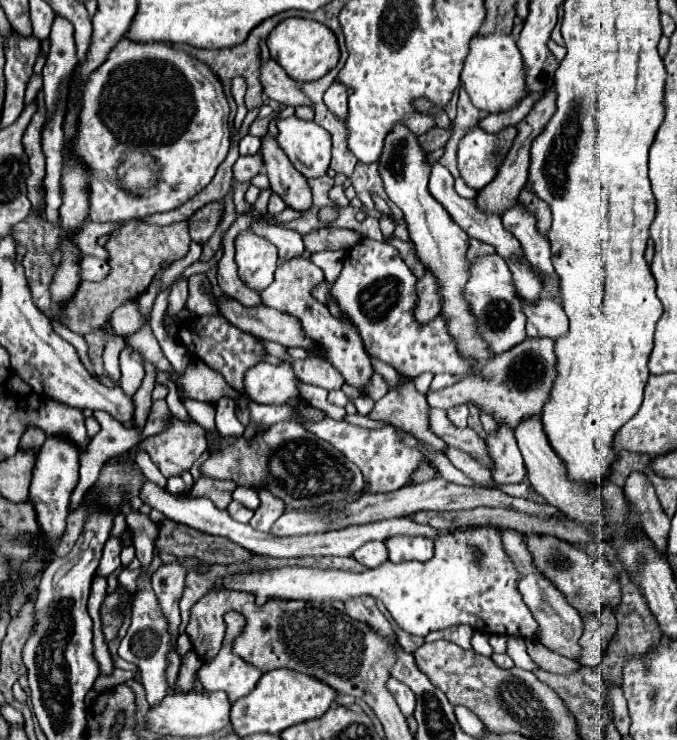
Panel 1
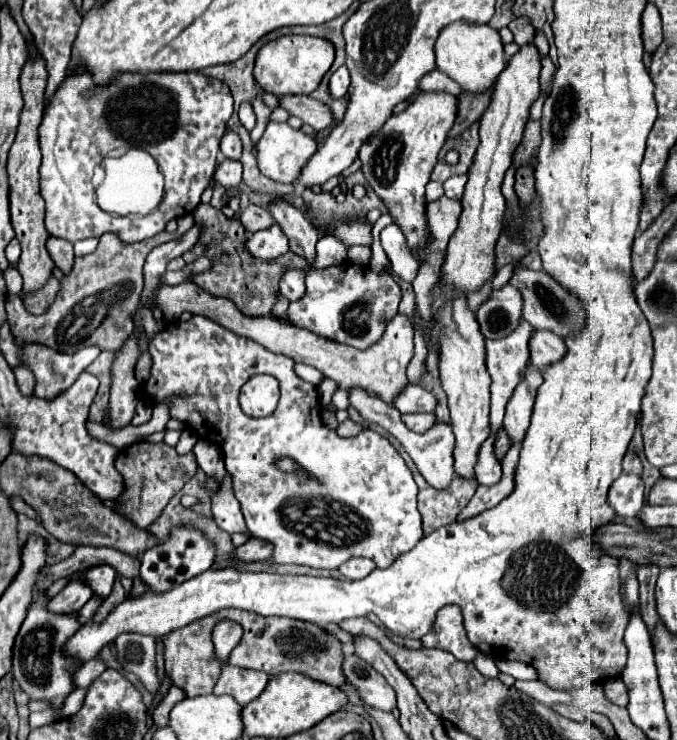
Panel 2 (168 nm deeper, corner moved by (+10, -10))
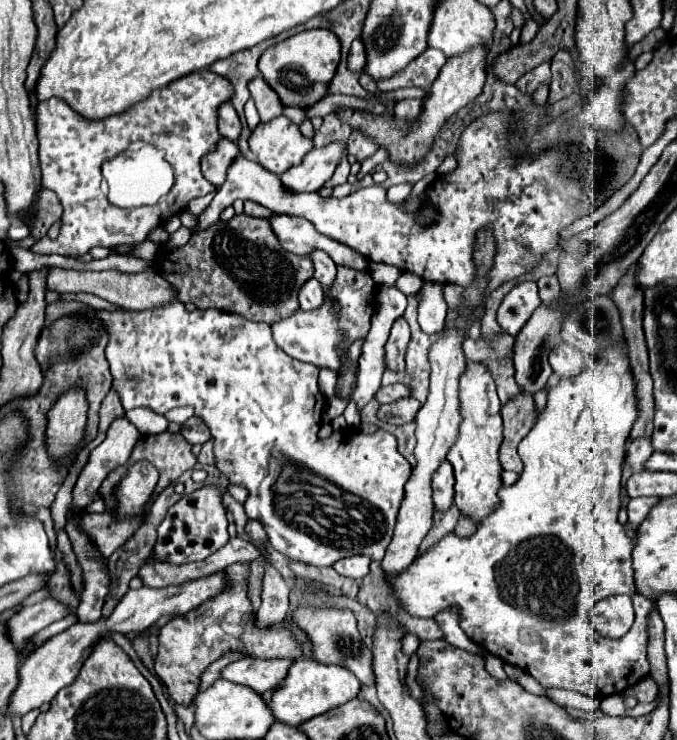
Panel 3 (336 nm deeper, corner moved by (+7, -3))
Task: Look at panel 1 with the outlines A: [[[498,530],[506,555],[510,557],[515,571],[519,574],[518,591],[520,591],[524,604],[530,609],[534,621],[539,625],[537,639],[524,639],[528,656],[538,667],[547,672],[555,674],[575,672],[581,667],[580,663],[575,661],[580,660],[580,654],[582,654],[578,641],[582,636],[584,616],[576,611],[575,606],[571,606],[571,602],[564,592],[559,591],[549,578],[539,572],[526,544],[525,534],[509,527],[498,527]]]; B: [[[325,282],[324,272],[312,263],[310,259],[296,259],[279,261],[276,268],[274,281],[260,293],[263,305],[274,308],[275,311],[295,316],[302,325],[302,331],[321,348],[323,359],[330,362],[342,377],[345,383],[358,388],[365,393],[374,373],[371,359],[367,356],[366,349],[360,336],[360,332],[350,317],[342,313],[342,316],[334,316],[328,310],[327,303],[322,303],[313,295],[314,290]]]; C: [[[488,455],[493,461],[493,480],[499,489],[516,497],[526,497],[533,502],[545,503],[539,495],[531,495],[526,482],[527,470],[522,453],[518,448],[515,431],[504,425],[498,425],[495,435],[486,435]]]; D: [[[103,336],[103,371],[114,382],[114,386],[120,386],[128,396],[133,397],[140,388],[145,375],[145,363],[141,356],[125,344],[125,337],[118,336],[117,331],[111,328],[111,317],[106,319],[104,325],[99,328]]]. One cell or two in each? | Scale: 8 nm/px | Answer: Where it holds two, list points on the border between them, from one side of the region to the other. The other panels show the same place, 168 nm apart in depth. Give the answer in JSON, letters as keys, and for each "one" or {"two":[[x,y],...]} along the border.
{"A":{"two":[[537,638],[537,641],[542,646],[574,661]]},"B":"one","C":{"two":[[525,482],[500,484],[498,486]]},"D":{"two":[[126,346],[118,358],[120,371],[119,385]]}}

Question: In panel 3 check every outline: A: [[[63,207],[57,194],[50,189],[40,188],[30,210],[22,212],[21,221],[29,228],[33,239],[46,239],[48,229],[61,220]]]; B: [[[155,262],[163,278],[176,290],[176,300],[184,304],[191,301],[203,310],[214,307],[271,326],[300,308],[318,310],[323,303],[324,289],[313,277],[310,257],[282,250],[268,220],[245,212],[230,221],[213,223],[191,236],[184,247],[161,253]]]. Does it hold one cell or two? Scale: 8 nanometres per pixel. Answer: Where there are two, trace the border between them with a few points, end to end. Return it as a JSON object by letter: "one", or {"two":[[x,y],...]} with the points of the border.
{"A":"one","B":{"two":[[312,277],[308,277],[297,291],[300,307]]}}

